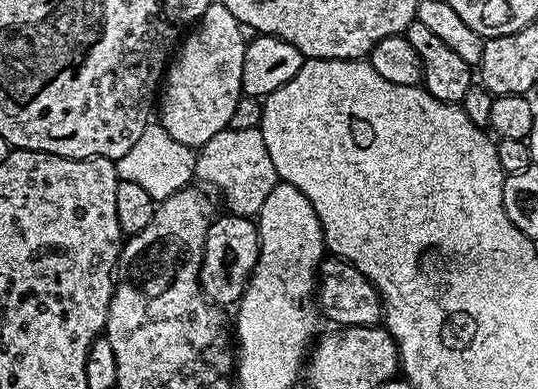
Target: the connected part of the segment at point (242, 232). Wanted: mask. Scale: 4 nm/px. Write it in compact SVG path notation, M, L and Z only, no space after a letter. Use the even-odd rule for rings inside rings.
M222 212L211 221L204 240L202 271L198 282L202 285L202 294L219 308L233 307L242 299L246 286L260 256L260 236L253 217Z

